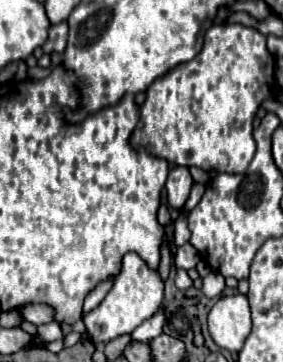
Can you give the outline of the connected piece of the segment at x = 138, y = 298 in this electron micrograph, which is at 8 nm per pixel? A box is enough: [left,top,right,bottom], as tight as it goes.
[83,252,163,344]

